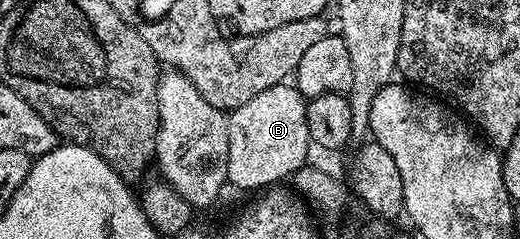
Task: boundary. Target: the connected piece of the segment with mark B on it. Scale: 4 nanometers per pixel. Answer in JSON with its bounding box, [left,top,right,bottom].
[226,83,312,191]

